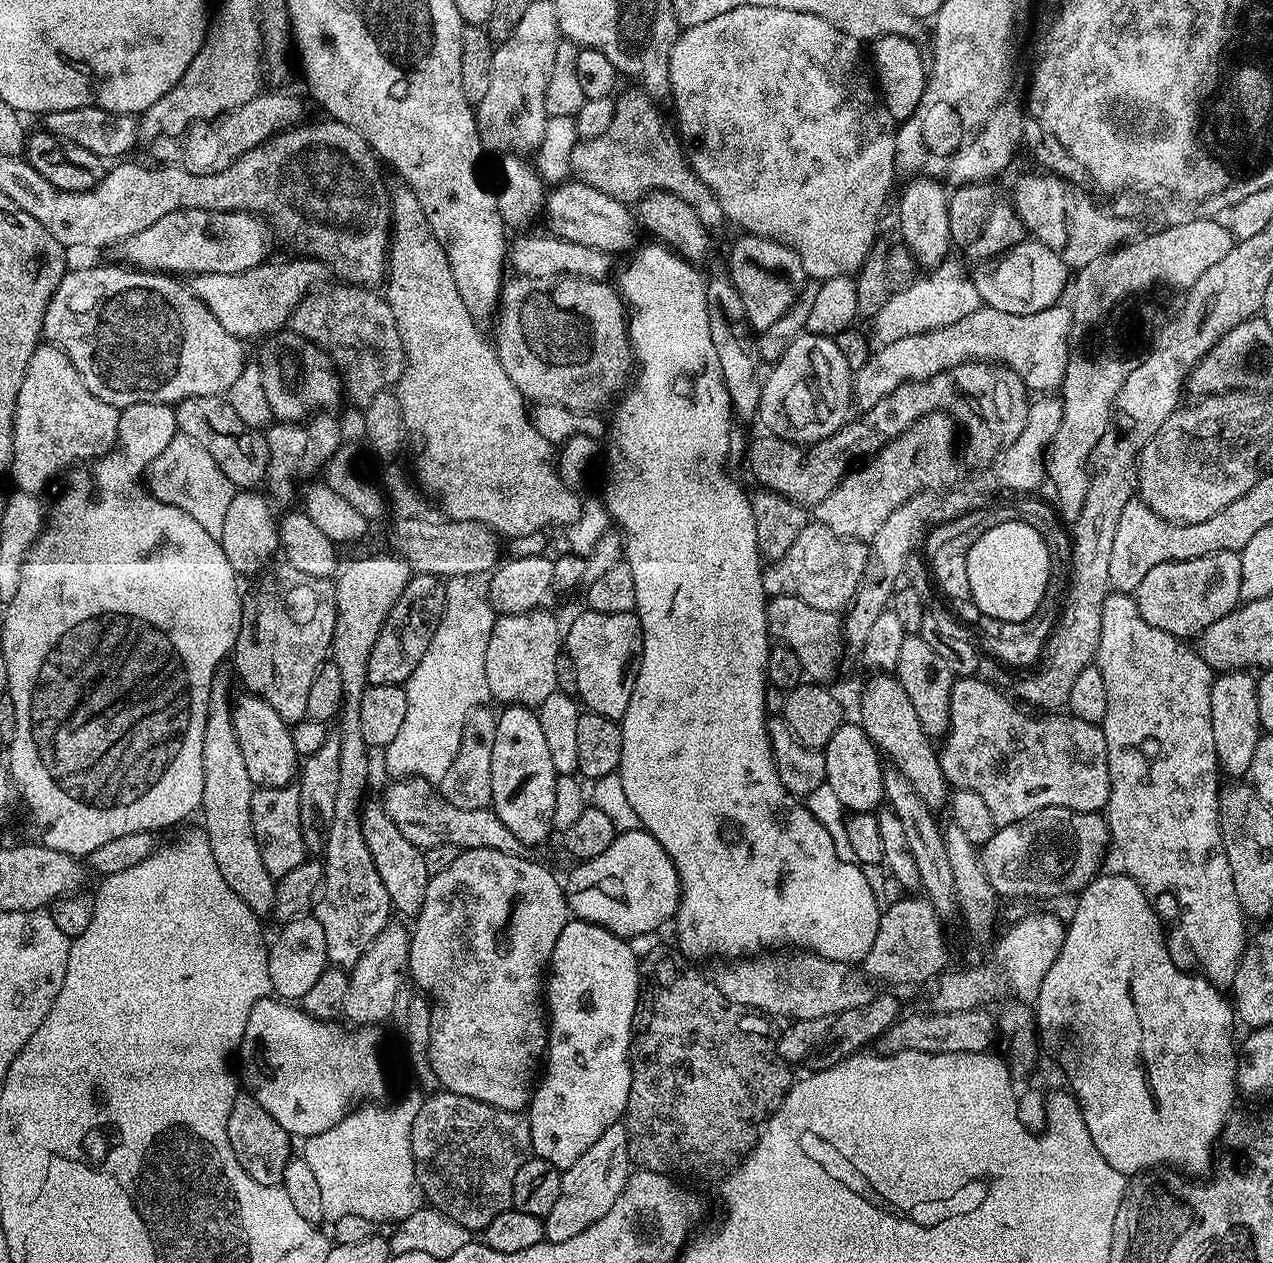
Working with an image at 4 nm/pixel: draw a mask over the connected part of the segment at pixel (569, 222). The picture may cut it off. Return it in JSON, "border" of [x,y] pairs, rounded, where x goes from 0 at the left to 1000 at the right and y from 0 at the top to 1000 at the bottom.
{"border":[[[452,141],[438,145],[430,153],[426,171],[427,173],[430,173],[430,177],[434,180],[431,181],[433,186],[441,187],[457,195],[467,195],[478,201],[485,201],[492,196],[499,197],[501,193],[499,167],[488,158],[479,157],[479,154],[473,154],[473,150],[467,150],[467,147],[460,147]]]}

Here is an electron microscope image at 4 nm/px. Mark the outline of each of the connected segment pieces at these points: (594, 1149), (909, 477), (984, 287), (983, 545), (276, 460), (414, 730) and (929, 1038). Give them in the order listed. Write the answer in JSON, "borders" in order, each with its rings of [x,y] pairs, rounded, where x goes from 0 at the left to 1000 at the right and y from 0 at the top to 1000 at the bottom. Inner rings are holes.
{"borders":[[[[485,888],[451,920],[451,923],[442,926],[441,942],[438,945],[438,952],[435,952],[435,958],[427,964],[427,982],[432,985],[445,983],[447,980],[451,980],[453,977],[457,977],[470,964],[485,952],[485,945],[495,937],[495,919],[493,917],[493,894],[489,889]]],[[[739,325],[724,330],[708,345],[700,346],[681,365],[679,371],[667,373],[660,384],[645,399],[640,400],[640,414],[649,416],[664,428],[684,429],[699,407],[715,394],[726,391],[726,383],[742,383],[742,367],[745,367],[745,361],[753,361],[751,339],[752,333]]],[[[805,190],[786,203],[769,207],[764,212],[762,218],[771,240],[794,249],[809,249],[830,241],[841,225],[839,210],[830,199],[815,190]]],[[[792,413],[774,417],[764,427],[759,442],[764,476],[773,489],[786,494],[803,494],[818,484],[823,471],[827,441],[822,430],[804,413]],[[822,471],[822,472],[820,472]]],[[[248,328],[241,334],[217,334],[214,340],[210,340],[211,347],[211,375],[209,384],[211,383],[210,392],[214,397],[218,396],[220,399],[226,399],[233,393],[233,383],[238,380],[242,380],[244,377],[248,377],[255,373],[258,369],[258,364],[268,353],[269,346],[267,346],[267,336],[261,330],[261,328]]],[[[356,456],[350,462],[350,480],[347,492],[339,506],[338,515],[328,524],[325,534],[317,542],[319,549],[319,569],[317,570],[310,587],[301,593],[302,605],[311,616],[326,616],[337,619],[345,619],[360,598],[361,588],[363,587],[366,568],[372,561],[384,557],[385,549],[382,540],[382,513],[385,508],[386,496],[391,488],[387,484],[384,473],[376,466],[375,460],[369,456]]],[[[764,798],[760,801],[734,801],[727,800],[720,804],[711,804],[709,806],[700,811],[694,816],[690,824],[690,830],[692,834],[700,835],[702,833],[727,833],[727,835],[753,835],[753,833],[775,833],[780,828],[779,823],[784,820],[784,808],[773,798]]]]}

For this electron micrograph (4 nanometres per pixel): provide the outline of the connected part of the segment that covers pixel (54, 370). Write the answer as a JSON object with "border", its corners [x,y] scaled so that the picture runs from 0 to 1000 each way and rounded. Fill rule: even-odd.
{"border":[[[32,272],[25,279],[13,315],[9,334],[8,378],[17,390],[31,391],[41,377],[89,357],[94,326],[74,315],[46,276]]]}

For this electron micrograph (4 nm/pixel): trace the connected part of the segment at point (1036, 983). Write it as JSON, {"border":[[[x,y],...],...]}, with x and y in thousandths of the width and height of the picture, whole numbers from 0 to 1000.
{"border":[[[814,722],[811,725],[804,725],[789,742],[782,751],[782,766],[789,775],[789,779],[796,785],[799,793],[808,797],[813,796],[817,786],[819,774],[822,774],[822,768],[828,765],[828,759],[834,752],[837,729],[826,725],[823,722]]]}

